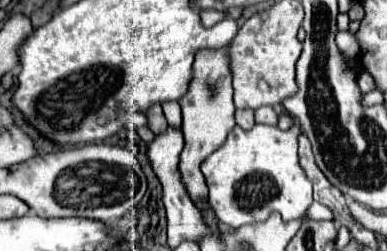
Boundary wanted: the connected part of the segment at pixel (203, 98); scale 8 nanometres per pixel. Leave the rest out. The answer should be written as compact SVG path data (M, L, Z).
M201 49L193 63L193 81L189 81L189 91L179 101L183 109L183 135L185 147L179 161L181 181L191 197L193 203L207 201L207 185L201 173L201 163L213 151L217 151L229 131L235 127L235 105L233 105L233 87L231 87L231 73L229 73L229 51L223 49Z

